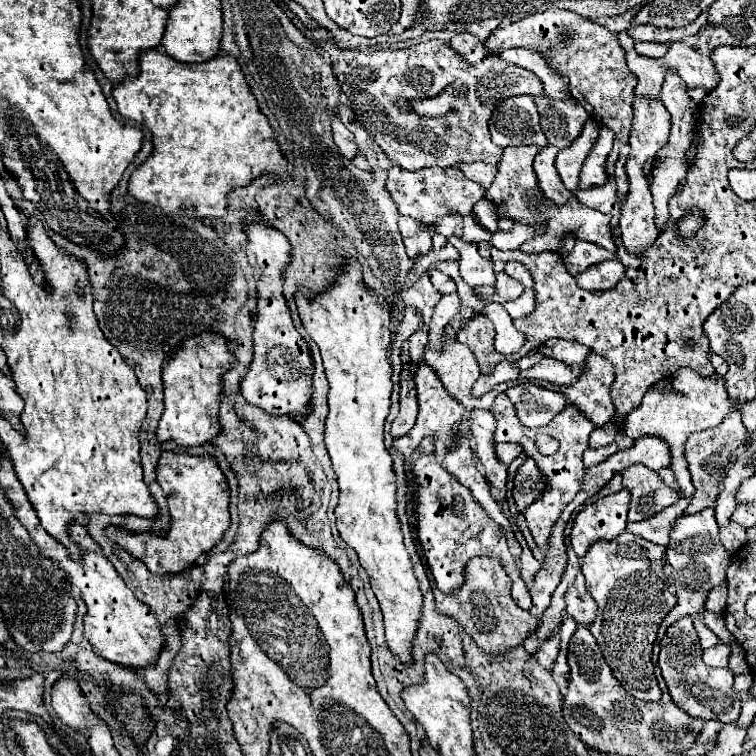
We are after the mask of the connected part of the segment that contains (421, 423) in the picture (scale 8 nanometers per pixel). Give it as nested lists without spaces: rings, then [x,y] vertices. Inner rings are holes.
[[[404,359],[404,371],[414,371],[414,385],[400,385],[400,407],[404,407],[404,399],[406,401],[410,401],[410,399],[416,399],[416,395],[418,395],[418,403],[420,403],[420,411],[418,411],[418,419],[416,419],[416,425],[412,427],[412,431],[406,435],[406,437],[402,437],[402,439],[398,439],[398,451],[400,453],[404,453],[404,455],[412,455],[416,449],[420,449],[424,443],[424,439],[428,439],[428,437],[432,437],[432,439],[440,439],[440,441],[444,441],[446,443],[446,439],[450,439],[450,431],[454,431],[454,423],[458,423],[458,419],[462,419],[462,415],[464,415],[464,407],[462,407],[462,403],[458,403],[448,391],[446,391],[446,387],[442,385],[442,381],[440,381],[440,377],[436,375],[436,371],[430,367],[430,365],[426,365],[426,363],[410,363],[410,359],[406,361]]]

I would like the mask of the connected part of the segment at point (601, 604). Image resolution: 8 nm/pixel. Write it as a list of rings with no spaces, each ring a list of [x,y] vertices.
[[[626,531],[612,541],[594,543],[582,557],[586,587],[598,605],[598,615],[590,631],[596,637],[606,663],[614,671],[614,677],[626,691],[644,701],[658,701],[662,695],[654,677],[652,647],[660,623],[678,603],[676,595],[670,593],[664,565],[666,547]]]

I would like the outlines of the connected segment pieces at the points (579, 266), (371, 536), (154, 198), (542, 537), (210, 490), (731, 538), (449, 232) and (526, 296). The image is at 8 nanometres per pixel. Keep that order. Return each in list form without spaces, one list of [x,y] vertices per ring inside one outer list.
[[[580,241],[574,245],[572,251],[562,253],[562,259],[566,263],[568,273],[576,275],[590,265],[600,263],[600,247],[596,247],[594,243],[588,243],[588,241]]]
[[[346,257],[338,267],[332,283],[320,293],[310,293],[306,287],[298,287],[294,293],[300,319],[306,333],[316,341],[322,353],[326,377],[330,383],[328,391],[328,417],[326,417],[326,449],[332,459],[334,473],[340,485],[340,503],[336,507],[336,523],[340,537],[356,549],[360,565],[366,569],[372,591],[380,603],[386,627],[386,641],[392,653],[396,653],[404,663],[410,663],[412,637],[420,619],[420,589],[412,573],[410,555],[402,543],[402,531],[396,517],[396,485],[392,457],[384,447],[384,419],[390,411],[390,391],[392,391],[392,367],[388,361],[390,349],[390,307],[384,297],[374,295],[374,291],[362,279],[362,265],[356,257]]]
[[[146,49],[138,55],[138,69],[140,73],[136,77],[126,77],[112,89],[122,119],[146,125],[154,137],[150,157],[130,175],[130,197],[156,205],[172,215],[196,219],[224,217],[226,193],[234,185],[248,185],[262,173],[282,175],[286,171],[286,159],[276,141],[272,141],[274,131],[260,113],[244,73],[232,55],[216,55],[204,63],[180,63],[158,49]]]
[[[505,393],[496,397],[496,403],[492,407],[498,419],[498,429],[494,433],[494,441],[502,443],[502,441],[510,441],[510,443],[520,443],[528,449],[530,455],[534,455],[538,469],[546,475],[546,489],[542,491],[542,495],[526,509],[524,517],[528,523],[528,529],[536,541],[536,545],[542,549],[542,553],[546,553],[550,549],[550,535],[548,531],[552,531],[554,523],[558,521],[562,509],[574,499],[574,495],[580,491],[582,487],[582,479],[584,477],[584,464],[582,457],[584,449],[588,447],[588,437],[594,431],[594,423],[576,409],[576,405],[566,405],[564,411],[560,411],[548,425],[538,427],[538,429],[530,429],[524,427],[516,415],[514,405],[510,403]]]
[[[164,451],[160,455],[156,465],[156,481],[162,487],[170,509],[170,527],[166,535],[154,535],[152,531],[132,533],[114,525],[106,527],[106,535],[128,553],[144,561],[152,573],[180,573],[186,567],[192,567],[200,555],[210,551],[228,529],[228,485],[212,455],[192,457],[188,453],[172,451]]]
[[[728,523],[726,527],[720,527],[720,541],[728,553],[736,553],[738,549],[742,549],[748,543],[746,528],[738,523]]]
[[[450,211],[446,213],[444,217],[440,217],[436,223],[434,223],[434,231],[444,235],[446,239],[456,235],[456,237],[462,237],[462,215],[456,213],[456,211]]]
[[[524,291],[518,299],[503,304],[506,311],[512,319],[520,318],[527,315],[534,309],[534,293],[532,291]]]

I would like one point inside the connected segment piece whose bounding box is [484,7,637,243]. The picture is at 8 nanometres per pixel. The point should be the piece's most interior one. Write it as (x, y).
(591, 58)

